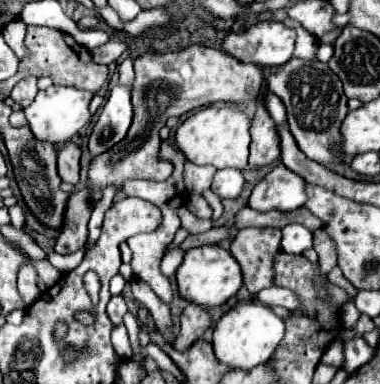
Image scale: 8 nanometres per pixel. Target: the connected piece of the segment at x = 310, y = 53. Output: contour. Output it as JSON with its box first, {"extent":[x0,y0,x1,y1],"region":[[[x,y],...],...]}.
{"extent":[284,18,318,60],"region":[[[286,18],[284,24],[292,26],[294,30],[298,30],[298,38],[296,38],[296,50],[294,50],[294,58],[306,58],[306,60],[314,60],[318,42],[316,38],[312,38],[312,34],[306,34],[306,30],[302,26],[296,26],[296,22],[292,22],[292,18]]]}

